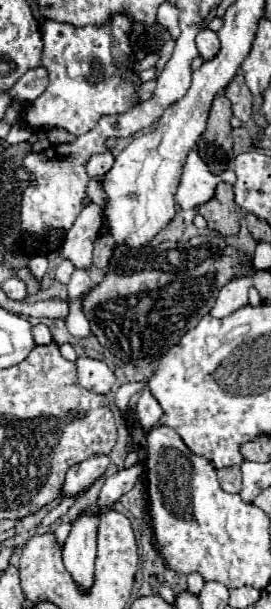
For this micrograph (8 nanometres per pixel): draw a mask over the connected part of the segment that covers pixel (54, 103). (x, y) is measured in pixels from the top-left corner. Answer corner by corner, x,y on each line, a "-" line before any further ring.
113,16
109,24
97,28
97,26
85,26
75,28
65,22
43,22
43,66
49,70
49,86
45,92
35,98
29,106
23,110
23,122
31,126
33,130
51,130
51,128
63,128
71,132
73,136
81,136
97,126
101,116
107,114
123,114
129,108
137,104
137,90
141,82
137,80
137,74
131,70
133,62
133,50
129,44
129,32
131,32
131,18
127,16

